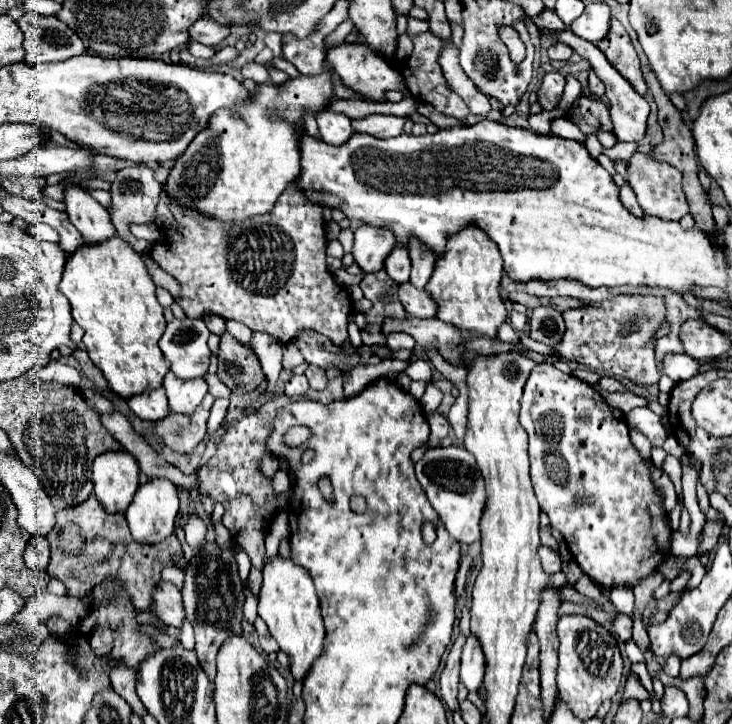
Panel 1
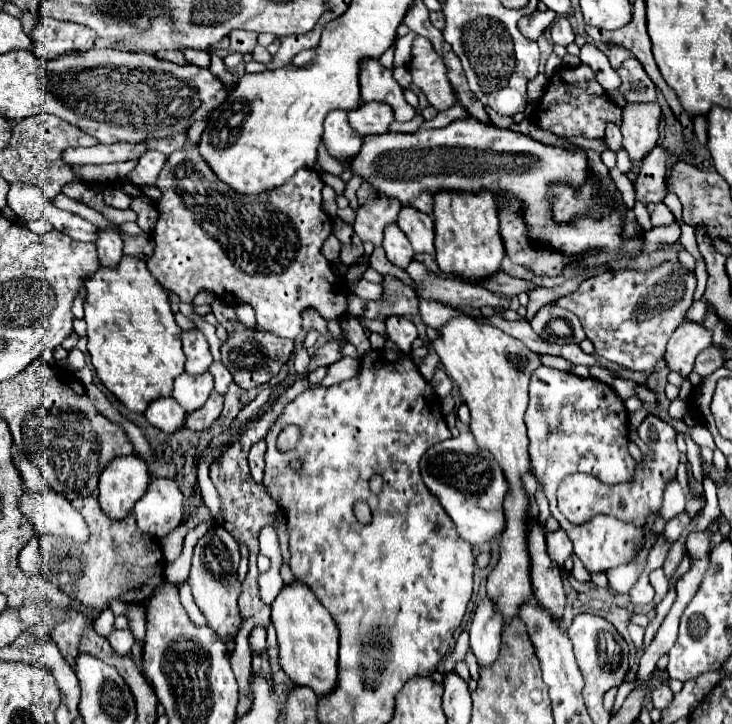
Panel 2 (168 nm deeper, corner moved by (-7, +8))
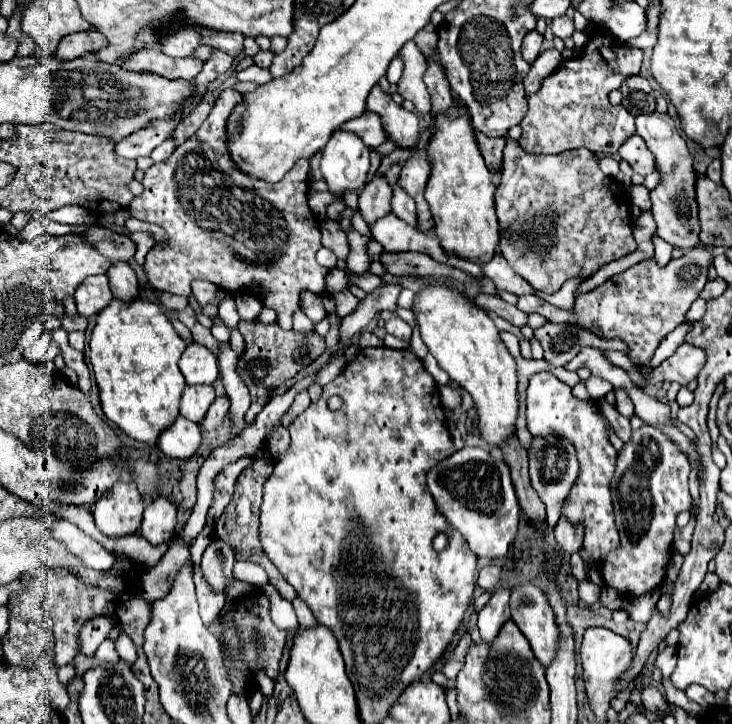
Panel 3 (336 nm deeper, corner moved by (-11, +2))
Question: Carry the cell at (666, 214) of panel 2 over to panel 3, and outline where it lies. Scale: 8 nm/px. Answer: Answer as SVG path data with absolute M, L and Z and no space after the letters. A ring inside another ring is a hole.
M655 110L652 114L640 114L635 117L636 134L646 142L648 150L656 158L656 170L662 174L660 184L650 190L652 216L656 220L656 234L680 250L690 250L700 244L700 222L698 222L698 204L696 204L696 170L692 166L692 156L686 148L684 138L678 134L674 120L668 114Z

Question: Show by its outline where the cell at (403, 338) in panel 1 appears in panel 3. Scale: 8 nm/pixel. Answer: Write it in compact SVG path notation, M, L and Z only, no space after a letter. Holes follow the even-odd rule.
M392 316L392 318L386 320L386 330L388 330L388 334L392 334L392 336L396 336L396 338L400 338L400 340L410 340L410 338L412 338L412 328L410 328L410 324L404 322L404 320L398 318L398 316Z

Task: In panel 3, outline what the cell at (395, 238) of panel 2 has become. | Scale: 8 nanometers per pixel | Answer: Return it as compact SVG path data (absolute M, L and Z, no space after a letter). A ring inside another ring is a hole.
M392 212L388 216L380 218L378 224L370 224L368 228L370 228L372 236L384 246L386 252L416 250L416 252L430 255L439 263L448 264L452 268L460 268L472 276L478 276L478 278L482 276L482 268L476 262L458 258L454 254L447 254L438 238L432 238L426 232L420 232L420 230L412 228L410 224L404 224L404 220L400 220Z

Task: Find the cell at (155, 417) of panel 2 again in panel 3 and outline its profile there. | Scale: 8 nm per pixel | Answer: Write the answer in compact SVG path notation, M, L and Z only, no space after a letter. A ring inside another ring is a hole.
M178 416L176 422L160 434L158 448L170 458L188 460L198 452L200 442L200 424L192 424L188 418Z

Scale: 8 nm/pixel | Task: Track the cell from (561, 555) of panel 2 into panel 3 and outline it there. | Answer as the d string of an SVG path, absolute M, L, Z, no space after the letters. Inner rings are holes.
M560 516L558 524L554 528L554 534L556 534L556 542L562 552L572 554L582 548L582 540L584 540L584 526L582 524L572 524L566 516Z

